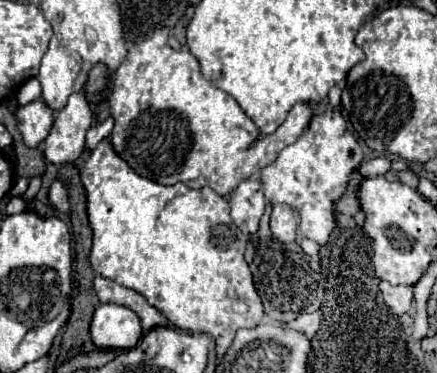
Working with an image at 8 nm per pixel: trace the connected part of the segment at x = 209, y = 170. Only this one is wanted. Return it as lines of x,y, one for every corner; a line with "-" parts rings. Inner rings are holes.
164,27
164,29
156,29
156,31
152,33
152,37
144,39
142,43
134,45
134,47
128,51
124,63
122,63
122,65
118,67
118,71
114,73
114,91
112,91
112,95
110,95
108,105
110,105
110,115
114,117
114,129
112,129
112,135
110,135
112,149
114,149
138,175
142,175
142,177
148,179
148,171
150,171
150,179
156,181
156,183
160,183
160,185
174,185
174,183
178,183
178,181
186,183
186,185
192,187
192,189
200,189
200,187
206,187
206,185
208,185
208,187
214,189
218,195
228,195
232,189
236,189
236,185
240,185
240,181
244,181
244,179
248,179
248,177
260,173
260,171
264,169
264,165
270,165
286,145
292,145
292,143
306,131
306,127
308,127
308,123
310,123
310,119
312,119
312,109
310,109
308,105
294,105
292,111
288,113
286,121
284,121
274,133
270,133
270,135
264,137
264,139
258,139
258,129
256,129
256,125
246,117
246,113
244,113
242,107
236,103
236,99
230,97
228,93
224,93
222,89
214,87
208,79
202,77
198,59
196,59
190,51
184,51
184,49
182,49
182,51
174,51
174,49
170,49
170,45
168,45
168,29
166,29
166,27

